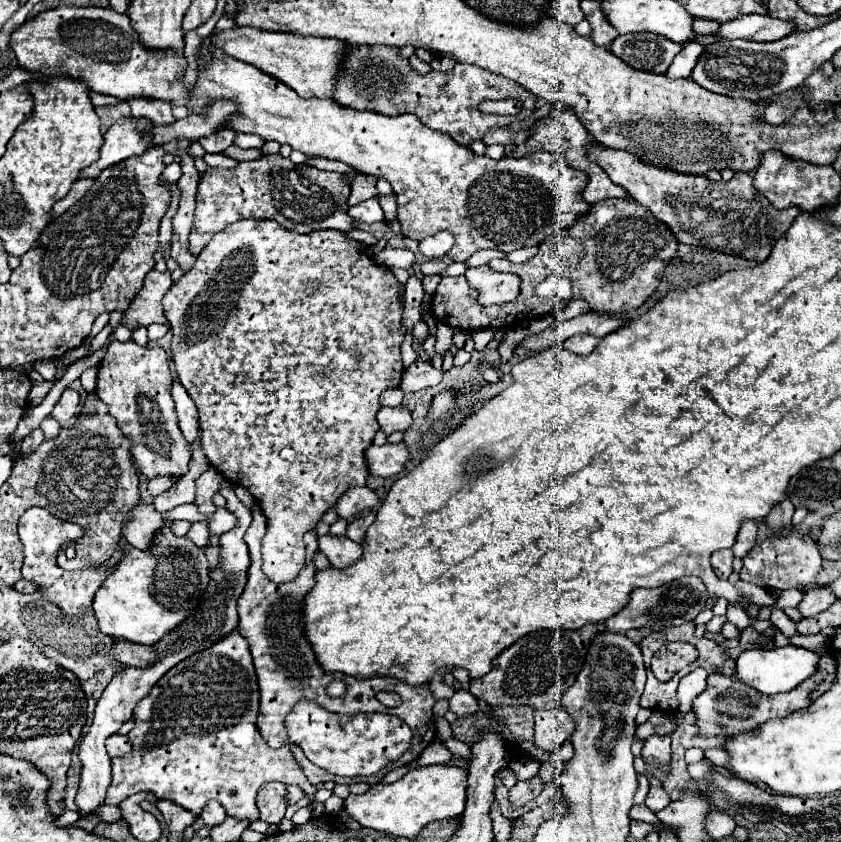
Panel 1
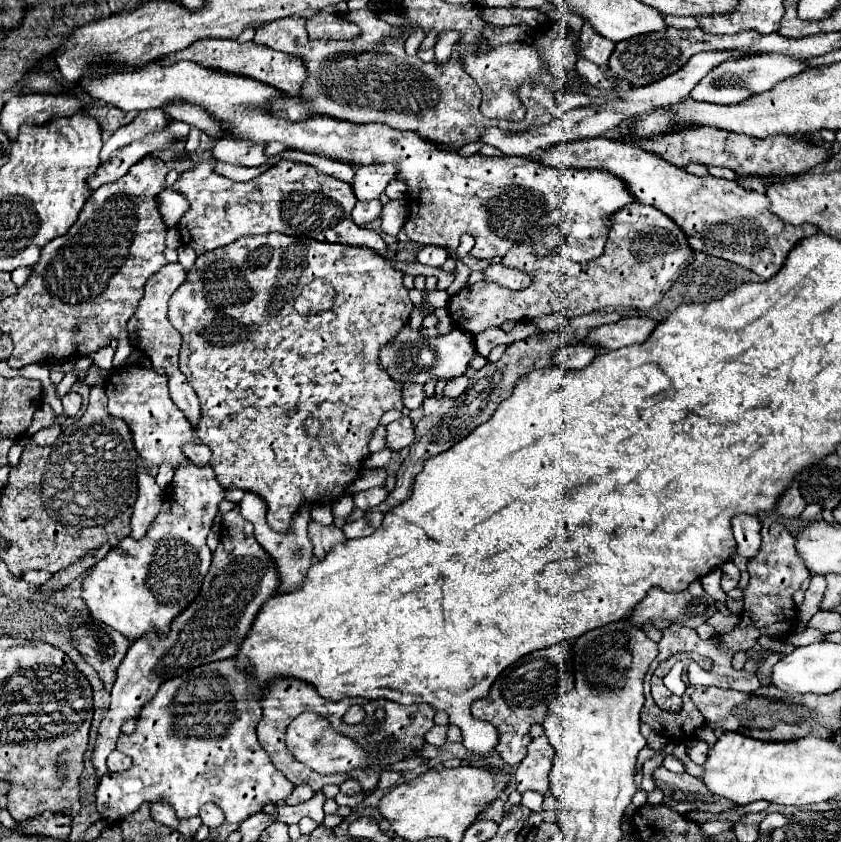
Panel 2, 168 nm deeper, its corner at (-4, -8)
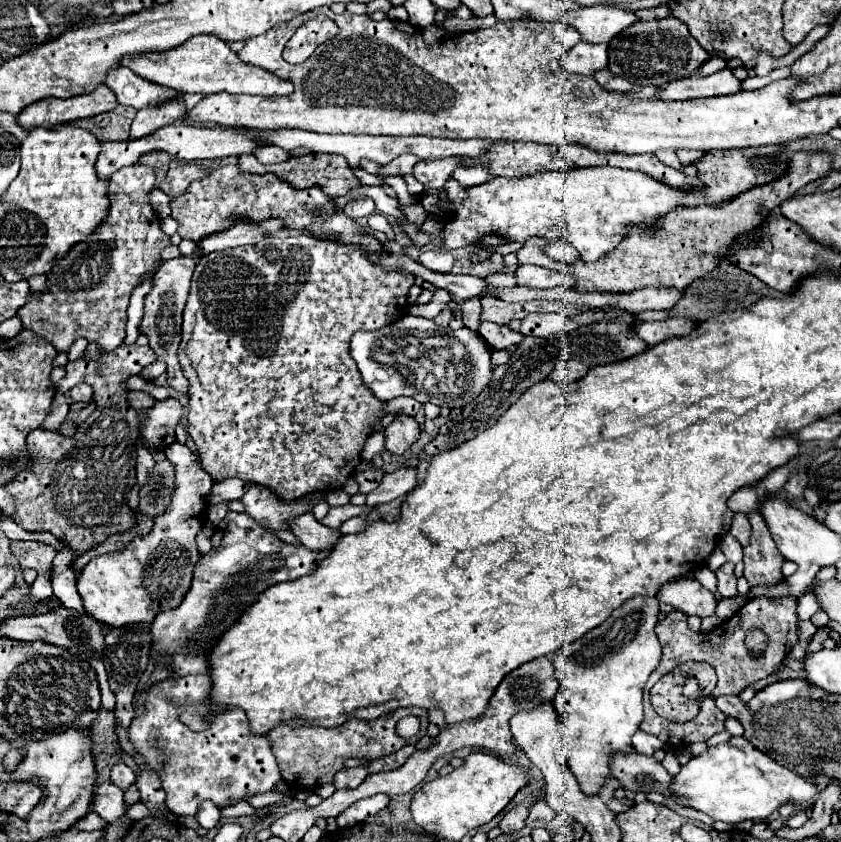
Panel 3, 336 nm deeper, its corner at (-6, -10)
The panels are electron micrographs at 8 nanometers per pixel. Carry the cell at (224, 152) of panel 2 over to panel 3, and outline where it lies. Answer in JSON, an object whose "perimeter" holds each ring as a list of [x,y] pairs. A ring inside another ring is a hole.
{"perimeter":[[[265,146],[265,148],[259,148],[257,152],[253,152],[261,164],[275,164],[275,162],[285,162],[291,158],[291,154],[283,148],[277,148],[277,146]]]}

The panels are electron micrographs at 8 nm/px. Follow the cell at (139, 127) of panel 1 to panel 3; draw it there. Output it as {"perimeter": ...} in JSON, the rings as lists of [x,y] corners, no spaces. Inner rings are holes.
{"perimeter":[[[183,98],[165,100],[163,104],[137,110],[137,116],[135,116],[133,124],[131,124],[131,136],[133,138],[149,136],[157,128],[163,128],[163,126],[169,126],[169,124],[177,122],[185,112],[187,112],[187,108],[185,108]]]}

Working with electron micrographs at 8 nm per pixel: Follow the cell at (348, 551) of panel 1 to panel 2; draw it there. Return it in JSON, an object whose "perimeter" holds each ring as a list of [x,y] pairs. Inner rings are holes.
{"perimeter":[[[309,522],[309,538],[313,542],[313,552],[319,560],[327,556],[331,546],[343,544],[347,538],[337,526],[323,526],[317,522]]]}

